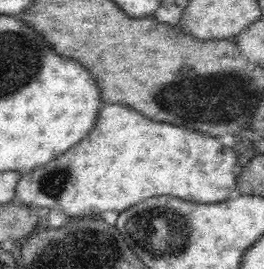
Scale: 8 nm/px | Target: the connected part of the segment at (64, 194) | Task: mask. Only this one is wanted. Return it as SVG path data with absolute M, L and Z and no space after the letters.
M108 104L102 108L94 132L86 136L78 146L72 146L66 154L55 156L52 162L44 166L23 172L16 188L16 200L37 207L44 212L50 208L60 208L68 216L90 216L102 212L122 212L150 196L172 194L190 202L222 202L232 196L236 188L236 166L238 154L232 148L226 148L218 138L206 134L172 126L168 122L154 122L132 106Z

